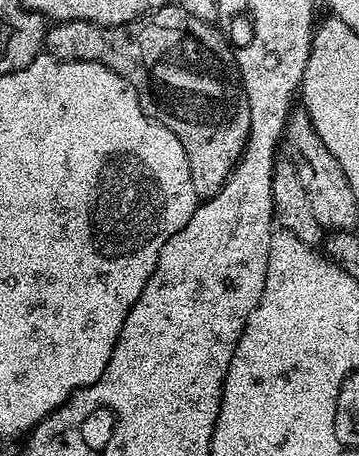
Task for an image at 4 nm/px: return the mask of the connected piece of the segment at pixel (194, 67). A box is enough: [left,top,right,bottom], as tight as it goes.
[44,21,249,200]

